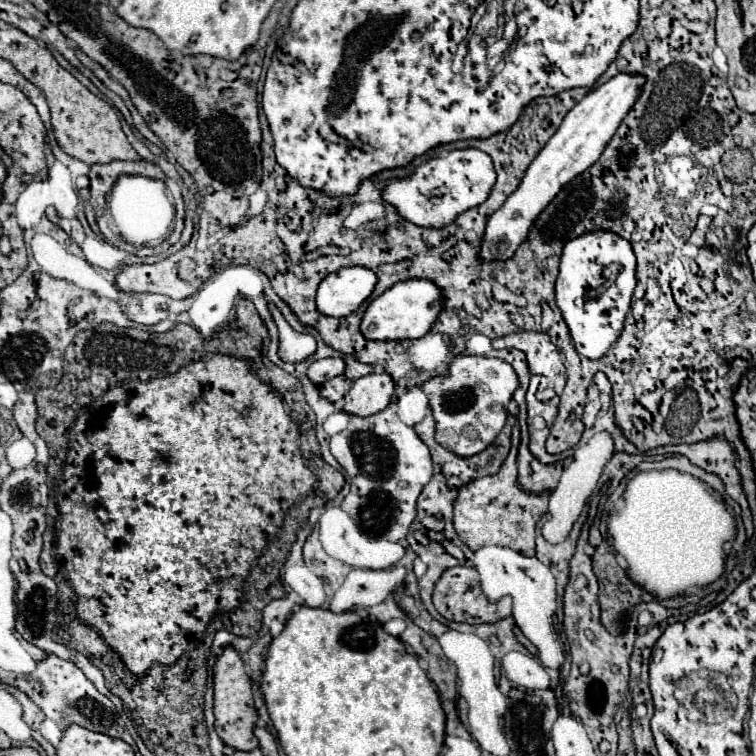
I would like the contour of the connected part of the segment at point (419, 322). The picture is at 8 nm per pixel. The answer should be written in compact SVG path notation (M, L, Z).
M426 278L402 280L390 286L384 294L370 302L364 318L362 318L362 334L370 340L406 340L406 338L422 338L444 306L444 294L436 286L436 282Z

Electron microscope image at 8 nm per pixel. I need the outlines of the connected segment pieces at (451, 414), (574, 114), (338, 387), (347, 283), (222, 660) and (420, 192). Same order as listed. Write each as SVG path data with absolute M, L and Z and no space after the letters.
M458 356L444 376L434 376L422 384L436 420L436 442L462 458L486 450L504 428L508 418L506 406L518 386L518 374L506 360Z
M618 72L608 82L598 88L592 88L564 118L556 134L548 140L548 144L534 158L530 168L526 170L520 186L508 196L504 206L494 212L488 220L486 234L482 240L482 258L486 260L506 260L516 248L526 240L526 234L538 214L548 206L548 202L578 174L588 170L602 154L614 132L618 130L624 116L636 104L646 78L642 74Z
M336 376L336 378L330 378L324 384L320 384L322 396L332 402L338 402L340 398L344 398L350 388L352 388L352 380L346 376Z
M366 266L340 268L338 272L328 274L318 286L318 310L326 316L348 316L372 294L376 282L374 270Z
M226 646L222 656L214 664L214 714L216 714L216 732L226 746L236 750L254 750L258 746L256 736L252 734L258 712L254 708L252 684L244 670L244 662L232 646Z
M450 150L444 158L430 158L414 168L408 178L390 178L382 188L384 202L392 204L396 212L414 222L416 226L446 226L446 222L454 222L462 210L474 208L482 204L494 186L494 166L492 158L478 150Z

